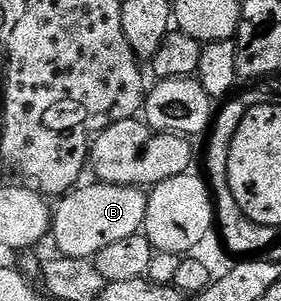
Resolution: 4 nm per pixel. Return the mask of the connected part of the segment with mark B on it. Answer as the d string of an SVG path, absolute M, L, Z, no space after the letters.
M91 182L88 188L83 187L76 187L54 205L50 235L53 240L55 236L55 244L59 247L58 255L91 260L98 252L105 250L105 246L113 246L113 242L121 242L124 238L140 235L145 222L148 197L148 193L142 187L134 184L104 184L102 182Z

